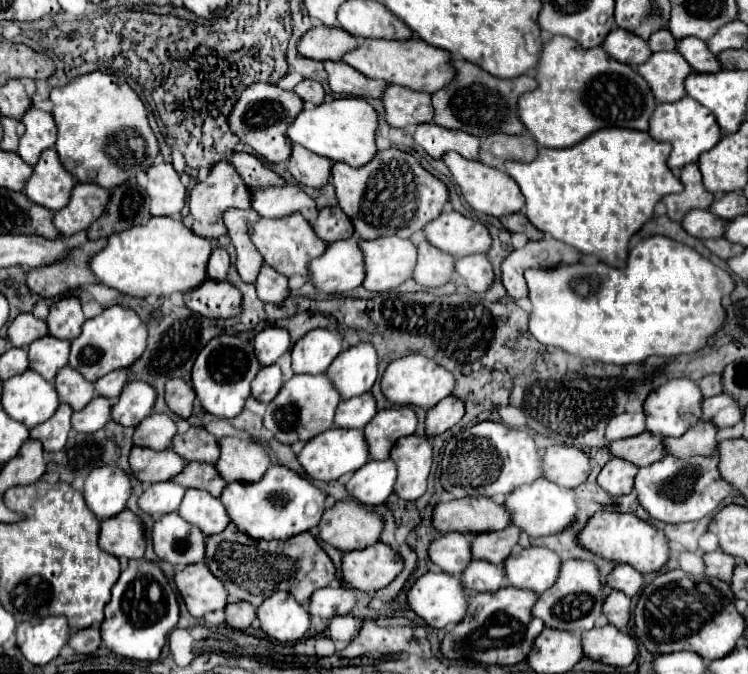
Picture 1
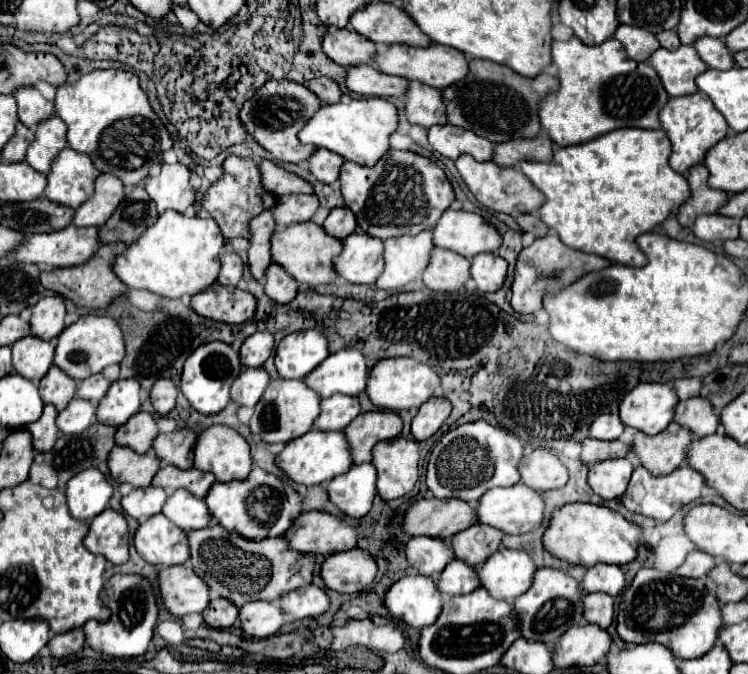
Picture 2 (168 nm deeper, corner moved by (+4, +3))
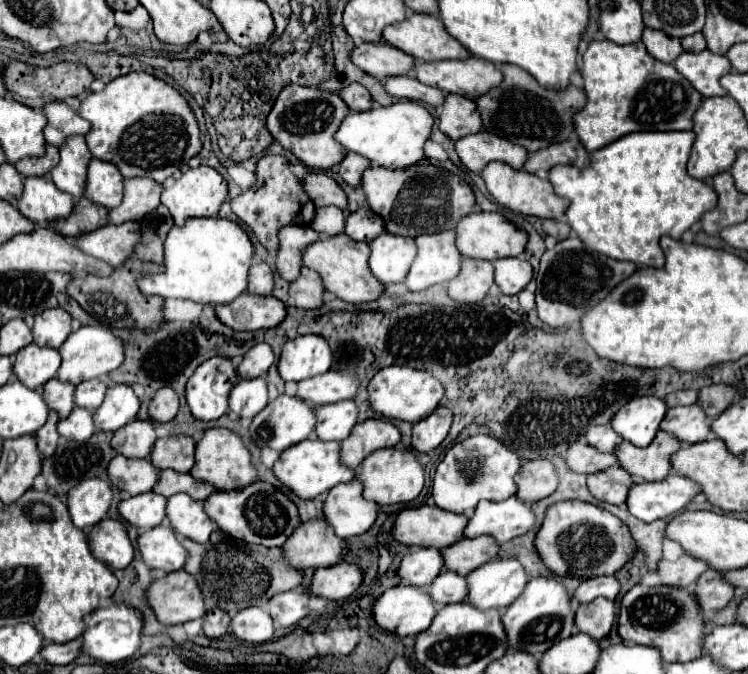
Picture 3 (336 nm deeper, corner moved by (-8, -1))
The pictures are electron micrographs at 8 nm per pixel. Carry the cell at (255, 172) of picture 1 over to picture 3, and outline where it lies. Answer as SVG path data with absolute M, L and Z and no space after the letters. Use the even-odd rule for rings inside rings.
M314 171L308 173L302 179L302 187L304 187L304 193L312 199L312 203L316 207L336 205L340 209L346 209L346 195L344 195L344 191L326 173L314 173Z

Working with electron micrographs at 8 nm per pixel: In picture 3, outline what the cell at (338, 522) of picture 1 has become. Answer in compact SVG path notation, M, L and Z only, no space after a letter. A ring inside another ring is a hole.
M310 519L294 529L282 551L294 569L330 567L348 553L348 541L340 539L326 519Z

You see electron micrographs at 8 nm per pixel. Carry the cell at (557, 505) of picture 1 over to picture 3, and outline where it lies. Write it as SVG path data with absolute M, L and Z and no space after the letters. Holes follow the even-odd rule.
M514 497L504 501L480 501L474 515L468 521L464 537L492 535L498 543L506 543L532 531L536 525L536 515L532 503Z

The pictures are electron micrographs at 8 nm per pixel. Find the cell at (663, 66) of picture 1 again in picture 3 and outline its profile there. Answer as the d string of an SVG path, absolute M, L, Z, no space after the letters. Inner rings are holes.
M708 49L700 53L682 53L672 65L692 83L692 87L702 97L726 95L726 91L718 83L722 75L732 71L730 61L724 55L710 53Z

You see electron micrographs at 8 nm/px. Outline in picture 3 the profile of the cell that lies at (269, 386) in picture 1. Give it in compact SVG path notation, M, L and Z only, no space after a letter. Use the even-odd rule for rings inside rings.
M264 377L242 379L230 395L228 407L238 417L256 417L268 405L268 383Z

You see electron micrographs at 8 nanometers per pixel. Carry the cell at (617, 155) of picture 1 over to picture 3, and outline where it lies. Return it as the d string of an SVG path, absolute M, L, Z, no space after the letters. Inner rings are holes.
M644 131L628 133L618 141L590 153L590 165L576 169L572 165L556 165L548 171L548 181L554 187L554 193L570 201L566 209L566 223L584 241L592 251L600 251L618 261L632 261L636 265L664 267L664 253L658 245L662 235L680 239L682 233L696 223L702 213L716 207L718 195L704 181L692 179L686 173L686 161L690 147L694 143L692 131Z

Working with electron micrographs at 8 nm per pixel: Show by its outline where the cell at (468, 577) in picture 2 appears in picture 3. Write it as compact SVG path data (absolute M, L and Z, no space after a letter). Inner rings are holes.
M442 571L434 583L430 585L430 597L434 599L436 607L444 607L448 603L462 603L468 597L468 583L466 577L456 575L456 571Z

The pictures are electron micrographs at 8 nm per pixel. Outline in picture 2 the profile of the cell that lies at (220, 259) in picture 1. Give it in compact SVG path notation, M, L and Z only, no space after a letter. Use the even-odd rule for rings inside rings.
M224 251L220 261L222 261L222 271L220 271L218 283L236 287L238 281L242 279L242 271L244 271L244 263L242 263L240 255L234 251Z

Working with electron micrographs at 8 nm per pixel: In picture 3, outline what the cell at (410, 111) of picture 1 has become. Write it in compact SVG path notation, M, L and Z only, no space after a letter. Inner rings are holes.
M448 93L438 109L438 127L450 139L460 139L482 129L476 103L462 95Z

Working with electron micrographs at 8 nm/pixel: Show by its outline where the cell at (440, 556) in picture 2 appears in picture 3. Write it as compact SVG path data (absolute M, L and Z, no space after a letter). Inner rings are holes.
M416 547L412 553L404 555L398 575L408 585L428 587L436 575L444 569L444 549L436 547Z

